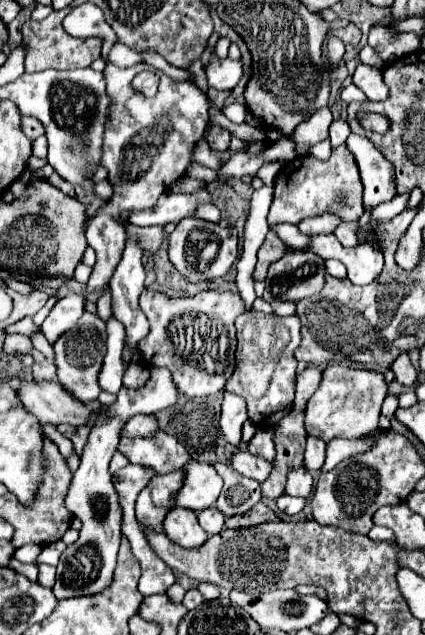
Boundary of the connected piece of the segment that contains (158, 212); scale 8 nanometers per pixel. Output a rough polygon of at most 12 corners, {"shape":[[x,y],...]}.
{"shape":[[206,188],[164,192],[156,206],[132,210],[136,226],[164,226],[212,202]]}

